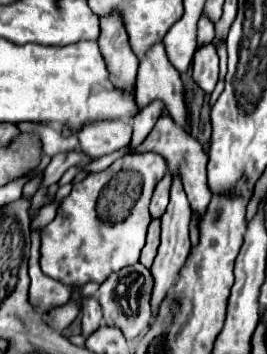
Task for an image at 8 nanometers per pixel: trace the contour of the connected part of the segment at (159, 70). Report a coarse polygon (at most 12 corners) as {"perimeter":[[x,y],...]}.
{"perimeter":[[162,43],[140,59],[136,103],[164,101],[184,127],[188,107],[180,73]]}

